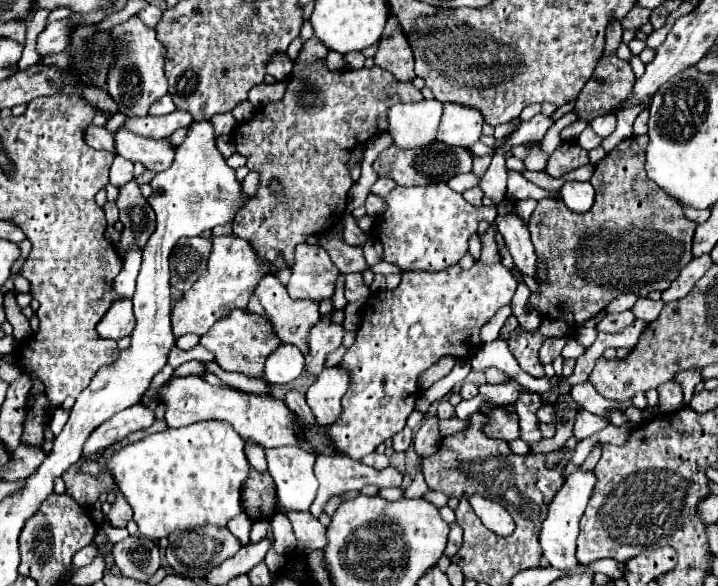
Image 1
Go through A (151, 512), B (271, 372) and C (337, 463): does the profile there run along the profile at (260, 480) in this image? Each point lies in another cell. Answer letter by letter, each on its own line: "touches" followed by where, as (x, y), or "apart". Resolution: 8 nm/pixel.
A: touches (240, 487)
B: apart
C: apart

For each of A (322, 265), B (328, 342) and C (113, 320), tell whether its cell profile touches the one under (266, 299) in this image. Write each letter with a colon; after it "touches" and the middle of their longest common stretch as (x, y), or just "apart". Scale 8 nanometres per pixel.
A: touches (299, 298)
B: touches (309, 333)
C: apart

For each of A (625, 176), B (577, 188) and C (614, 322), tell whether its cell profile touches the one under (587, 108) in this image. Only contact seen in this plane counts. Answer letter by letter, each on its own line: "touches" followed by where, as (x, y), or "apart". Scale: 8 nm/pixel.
A: apart
B: apart
C: apart

